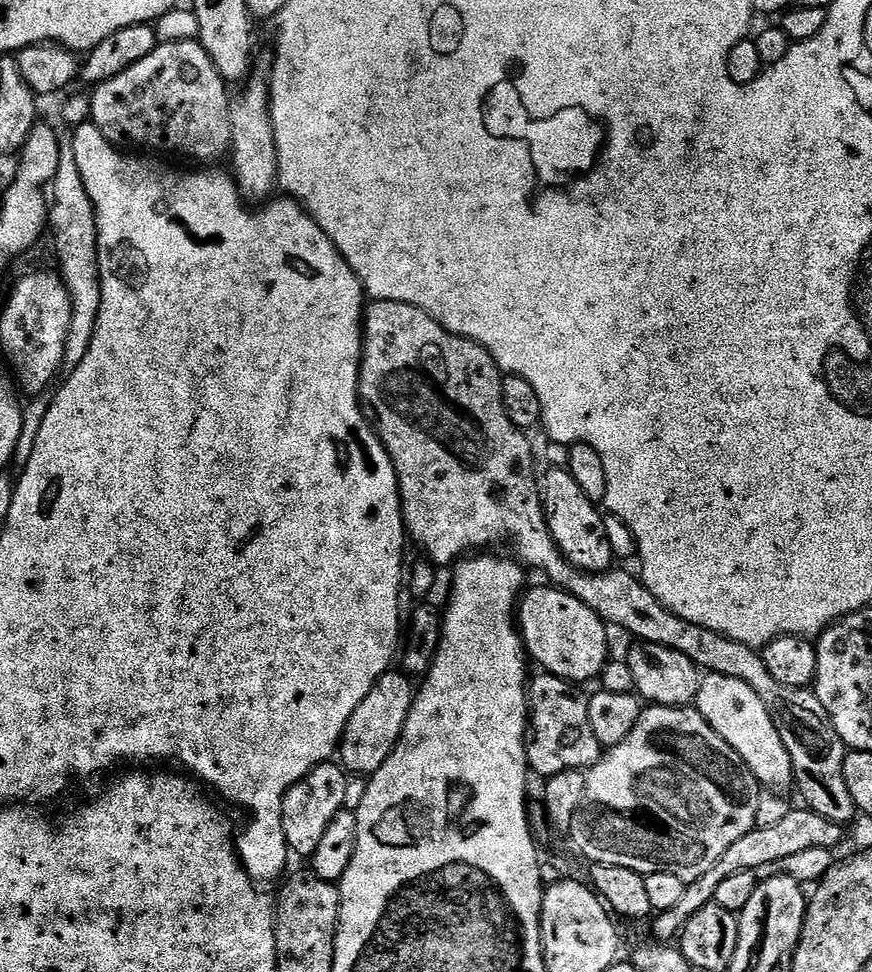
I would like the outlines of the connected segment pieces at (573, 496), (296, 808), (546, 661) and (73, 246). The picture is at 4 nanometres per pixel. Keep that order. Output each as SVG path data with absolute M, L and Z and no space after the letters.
M554 468L547 472L548 492L548 521L552 536L557 547L569 563L575 565L582 572L599 575L609 571L615 561L613 548L608 536L605 515L600 514L595 501L582 490L571 471Z
M339 763L320 764L305 780L295 784L284 798L284 833L289 849L304 858L318 850L334 818L345 811L348 800L349 773Z
M548 586L548 589L538 588L536 589L532 597L529 598L528 601L525 599L522 604L522 612L524 608L524 624L522 620L522 635L524 638L524 643L526 645L527 651L531 654L531 657L537 660L538 663L541 664L543 671L545 673L551 674L553 676L561 676L562 679L569 682L581 682L580 680L592 680L601 675L604 669L610 663L610 655L608 656L608 632L610 633L609 625L605 623L605 620L598 615L594 610L590 610L590 606L586 606L583 604L578 598L574 598L569 594L569 592L565 592L563 590L557 590L555 587Z
M61 163L60 172L56 179L50 185L50 220L53 229L58 230L56 234L56 248L60 252L60 262L64 266L62 279L67 284L72 294L75 315L78 317L78 324L84 328L91 329L94 324L94 317L100 311L102 303L100 298L100 281L98 275L98 233L96 230L96 207L88 196L86 186L80 177L80 171L76 168L75 163Z

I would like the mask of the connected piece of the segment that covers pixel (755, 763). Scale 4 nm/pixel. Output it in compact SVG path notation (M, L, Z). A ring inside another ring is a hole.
M717 672L705 675L700 681L700 693L696 696L694 707L710 722L712 731L717 732L745 760L765 789L788 788L791 784L793 787L794 765L781 725L774 719L772 709L757 694L754 686Z

